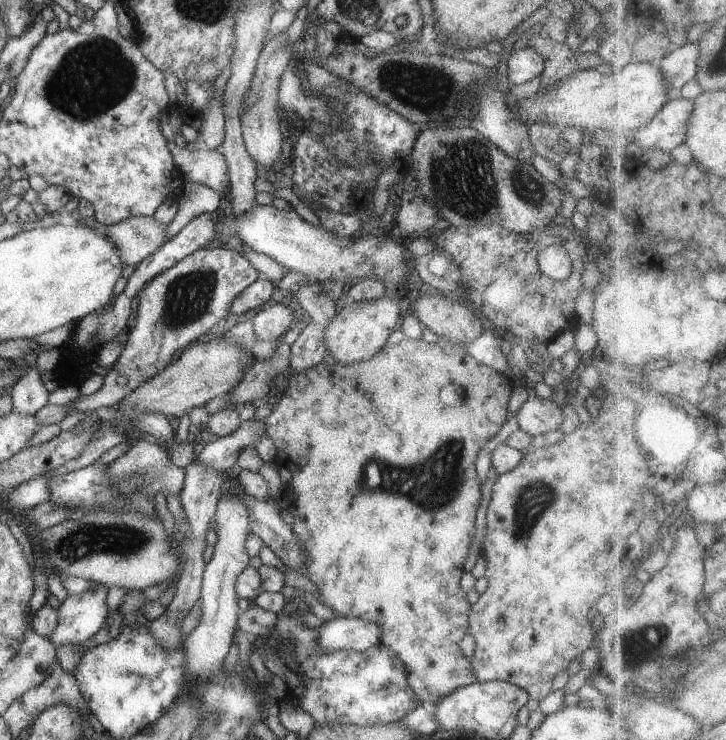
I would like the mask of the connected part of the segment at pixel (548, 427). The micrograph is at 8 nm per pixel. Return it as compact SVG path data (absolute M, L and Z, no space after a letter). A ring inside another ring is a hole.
M531 393L516 415L519 428L533 437L554 432L560 429L564 419L561 407L554 400L543 399Z

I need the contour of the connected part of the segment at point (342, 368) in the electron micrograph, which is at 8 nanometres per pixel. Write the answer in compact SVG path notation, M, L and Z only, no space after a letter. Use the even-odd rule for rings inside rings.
M440 338L440 339L439 339L439 341L438 341L438 342L435 342L435 343L427 343L427 342L426 342L426 341L423 341L423 340L422 340L422 339L418 339L418 340L416 340L416 339L407 339L407 340L406 340L406 341L402 341L402 342L401 342L401 343L398 343L398 344L395 344L395 345L393 345L393 344L390 344L390 343L389 343L389 342L388 342L388 344L386 344L386 345L384 345L384 346L383 346L383 347L382 347L382 350L379 350L379 353L378 353L378 354L375 354L375 355L374 355L374 356L373 356L373 357L372 357L372 358L371 358L371 359L370 359L370 360L367 360L367 361L360 361L360 362L353 362L353 363L352 363L352 364L349 364L349 365L341 365L341 364L340 364L340 363L338 363L338 364L334 364L334 363L332 363L332 362L330 362L330 361L328 361L328 360L326 360L326 361L322 361L322 362L319 362L319 363L318 363L318 364L317 364L317 365L316 365L316 366L312 366L312 368L307 368L307 369L306 369L306 370L303 370L303 371L302 371L302 372L297 372L297 373L292 373L292 374L291 374L291 376L290 376L290 377L289 377L289 384L288 384L288 386L287 386L287 387L286 387L286 388L285 388L285 391L284 391L284 392L283 392L283 396L282 396L282 398L281 398L281 401L280 401L280 402L279 402L279 403L278 403L278 404L276 404L276 406L274 406L274 408L273 408L273 411L272 411L272 412L271 412L271 413L270 413L270 414L269 414L269 416L268 416L268 417L266 417L266 418L265 418L265 420L264 420L264 421L265 421L265 432L266 432L266 434L267 434L267 435L268 435L268 436L269 436L269 437L270 437L270 438L271 438L271 439L272 439L272 440L273 440L273 441L274 441L274 444L275 444L275 447L276 447L276 448L277 448L277 453L276 453L276 454L275 454L275 462L276 462L276 464L277 464L277 465L278 465L278 466L279 466L279 465L283 465L283 466L285 466L285 467L286 467L286 468L288 468L288 470L290 470L290 472L292 472L292 482L290 482L290 484L289 484L289 487L288 487L288 488L289 488L289 490L288 490L288 492L283 492L283 494L282 494L282 495L283 495L283 496L286 496L286 497L287 497L287 498L288 498L288 502L290 502L290 507L289 507L289 509L288 509L288 510L289 510L289 512L291 512L291 513L292 513L292 515L293 515L293 518L294 518L294 523L293 523L293 525L291 525L291 529L292 529L292 530L293 530L293 531L294 531L294 532L295 532L295 533L296 533L296 536L298 536L298 538L299 538L299 540L300 540L300 541L302 541L302 544L303 544L303 547L304 547L304 550L305 550L305 553L306 553L306 554L307 554L307 559L306 559L306 560L305 560L305 563L306 563L306 566L307 566L307 568L306 568L306 569L305 569L305 572L306 572L306 575L308 575L308 578L310 578L310 580L312 580L312 582L314 582L314 584L316 584L316 586L317 586L317 588L318 588L318 592L319 592L319 593L320 593L320 596L321 596L321 597L322 597L322 598L321 598L321 599L322 599L322 600L321 600L321 601L322 601L322 603L324 603L324 604L325 604L325 605L326 605L326 606L329 606L329 607L330 607L330 608L331 608L331 609L332 609L332 610L333 610L333 611L334 611L334 612L335 612L335 613L336 613L336 614L337 614L337 617L352 617L352 618L354 618L354 617L358 617L358 618L363 618L363 619L364 619L364 620L367 620L367 621L370 621L370 622L375 622L375 623L376 623L376 624L377 624L377 625L378 625L378 626L379 626L379 627L380 627L380 628L381 628L381 635L380 635L380 642L382 642L382 644L384 644L384 645L386 645L386 646L387 646L387 647L388 647L388 648L389 648L389 649L390 649L390 650L393 650L393 651L394 651L394 652L395 652L395 653L396 653L396 654L397 654L397 655L398 655L398 656L399 656L399 657L400 657L400 658L401 658L401 661L402 661L402 662L403 662L403 665L404 665L404 666L405 666L405 669L406 669L406 670L407 670L407 672L408 672L408 679L407 679L407 683L408 683L408 686L410 686L410 688L411 688L411 689L412 689L412 690L413 690L413 693L414 693L414 694L415 694L415 696L416 696L416 698L418 698L418 699L419 699L419 702L420 702L420 703L421 703L421 704L422 704L422 706L424 706L424 707L425 707L425 708L427 708L427 709L428 709L428 710L430 710L430 712L432 712L432 707L434 707L434 706L435 706L435 704L436 704L436 703L437 703L437 702L438 702L438 701L439 701L439 700L440 700L440 699L441 699L441 698L444 698L444 697L445 697L445 696L448 696L448 695L449 695L449 694L450 694L450 693L451 693L451 692L452 692L452 691L455 691L455 690L456 690L456 689L457 689L457 688L460 688L460 687L463 687L463 686L466 686L466 685L469 685L469 684L472 684L472 683L476 683L476 682L478 682L478 680L477 680L477 678L476 678L476 677L475 677L475 674L474 674L474 673L473 673L473 670L472 670L472 665L471 665L471 658L470 658L470 657L466 657L466 656L464 656L464 654L463 654L463 653L462 653L462 649L461 649L461 647L460 647L460 641L461 641L461 640L462 640L462 638L464 638L464 636L466 636L466 634L467 634L467 633L468 633L468 632L469 632L469 614L470 614L470 609L471 609L471 604L470 604L470 603L469 603L469 602L468 602L468 600L467 600L467 598L466 598L466 594L467 594L467 592L465 592L465 591L464 591L464 590L463 590L463 589L462 589L462 588L461 588L461 587L460 587L460 584L459 584L459 582L460 582L460 578L462 578L462 575L463 575L463 574L464 574L464 573L465 573L465 572L466 572L466 570L465 570L465 568L464 568L464 563L465 563L465 560L466 560L466 559L467 559L467 558L468 558L468 556L469 556L469 550L470 550L470 547L471 547L471 544L472 544L472 542L473 542L473 540L472 540L472 537L473 537L473 535L474 535L474 533L475 533L475 528L474 528L474 521L475 521L475 518L476 518L476 510L478 510L478 505L479 505L479 504L480 504L480 497L481 497L481 485L482 485L482 484L483 484L483 482L482 482L482 481L481 481L481 478L480 478L480 477L479 477L479 476L478 476L478 473L477 473L477 472L476 472L476 469L475 469L475 468L474 468L474 462L476 462L476 459L477 459L477 454L478 454L478 451L479 451L479 450L480 450L480 449L481 449L481 448L482 448L482 447L483 447L483 446L484 446L484 445L485 445L485 442L488 442L488 441L489 441L489 440L490 440L490 439L491 439L491 438L492 438L492 437L493 437L493 436L496 436L496 434L498 434L498 430L500 430L500 428L502 428L502 425L503 425L503 424L504 424L504 423L505 423L505 422L506 422L506 421L507 421L507 419L508 419L508 401L509 401L509 400L510 400L510 395L511 395L511 392L512 392L512 390L513 390L513 388L514 388L514 385L513 385L513 384L512 384L512 382L511 382L511 381L510 381L510 380L508 380L508 379L506 379L506 378L505 378L505 377L504 377L504 374L503 374L503 373L499 373L499 372L498 372L498 371L497 371L497 370L494 370L494 369L493 369L493 368L490 368L490 367L489 367L489 366L486 366L486 365L483 365L483 364L482 364L482 363L479 363L479 362L478 362L478 361L477 361L477 360L474 360L474 357L473 357L473 356L470 356L470 353L469 353L469 352L468 352L468 351L467 351L467 350L466 350L466 347L465 347L465 345L464 345L464 344L463 344L463 343L458 343L458 342L456 342L456 341L451 341L451 340L450 340L450 339L442 339L442 338ZM372 460L376 460L376 462L384 462L384 464L388 464L388 468L387 468L387 469L385 469L385 470L383 470L383 472L382 472L382 478L381 478L381 473L380 473L380 470L379 470L379 468L378 468L378 465L377 465L377 464L376 464L376 463L375 463L375 462L372 462ZM368 462L372 462L372 463L370 463L370 464L368 464ZM366 464L368 464L368 465L367 465L367 468L366 468L366 471L367 471L367 475L368 475L368 477L367 477L367 482L366 482L366 486L368 486L368 487L369 487L369 488L376 488L376 487L378 487L378 486L379 486L379 485L380 485L380 483L381 483L381 481L382 481L382 483L381 483L381 485L382 485L382 487L383 487L383 489L384 489L384 490L368 490L368 488L364 488L364 466L366 466ZM400 476L402 476L402 478L404 478L404 482L402 482L402 479L401 479L401 477L400 477Z

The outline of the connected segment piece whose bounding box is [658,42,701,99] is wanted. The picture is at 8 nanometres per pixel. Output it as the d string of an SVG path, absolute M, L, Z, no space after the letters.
M700 42L688 43L658 62L671 84L672 99L682 97L684 86L697 77L700 57Z

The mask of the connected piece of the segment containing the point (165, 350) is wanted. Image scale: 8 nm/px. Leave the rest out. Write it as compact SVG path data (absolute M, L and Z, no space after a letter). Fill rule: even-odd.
M212 245L198 249L185 259L179 260L163 273L150 278L144 284L142 290L138 292L140 299L134 328L124 334L122 338L123 351L103 376L101 389L90 396L78 395L70 404L70 414L74 412L94 413L94 410L100 408L100 406L115 407L118 405L129 393L134 392L141 384L166 368L172 362L174 352L178 352L180 348L186 348L192 342L198 341L198 338L208 332L216 322L228 316L227 312L232 301L258 277L259 272L248 262L242 252L226 249L220 245Z

